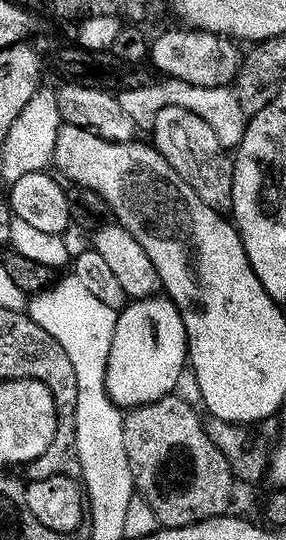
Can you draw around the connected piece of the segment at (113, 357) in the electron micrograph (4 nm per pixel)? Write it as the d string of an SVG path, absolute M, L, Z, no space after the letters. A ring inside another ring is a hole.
M167 297L133 299L116 316L104 388L112 402L121 409L165 399L177 390L176 382L186 371L187 358L188 338L180 308Z

